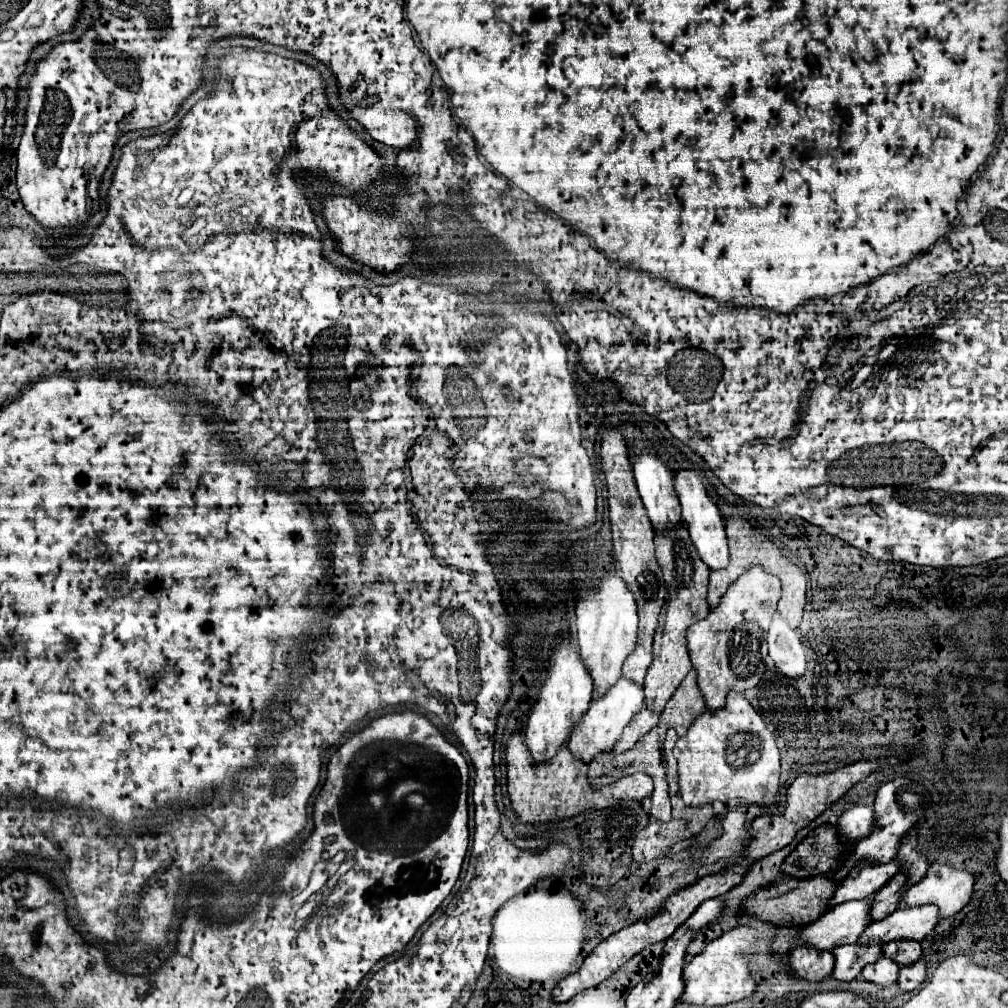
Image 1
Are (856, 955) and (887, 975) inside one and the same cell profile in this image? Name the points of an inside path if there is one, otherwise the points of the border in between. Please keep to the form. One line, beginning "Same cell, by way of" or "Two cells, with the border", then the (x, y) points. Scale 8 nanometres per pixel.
Two cells, with the border (860, 978), (860, 973), (863, 971), (863, 968), (865, 968), (865, 966), (868, 966), (869, 964), (873, 964), (873, 962), (876, 962), (882, 955)

